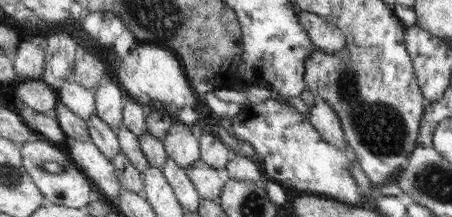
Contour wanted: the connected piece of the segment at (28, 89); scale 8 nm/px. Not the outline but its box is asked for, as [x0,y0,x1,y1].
[17,80,58,116]

